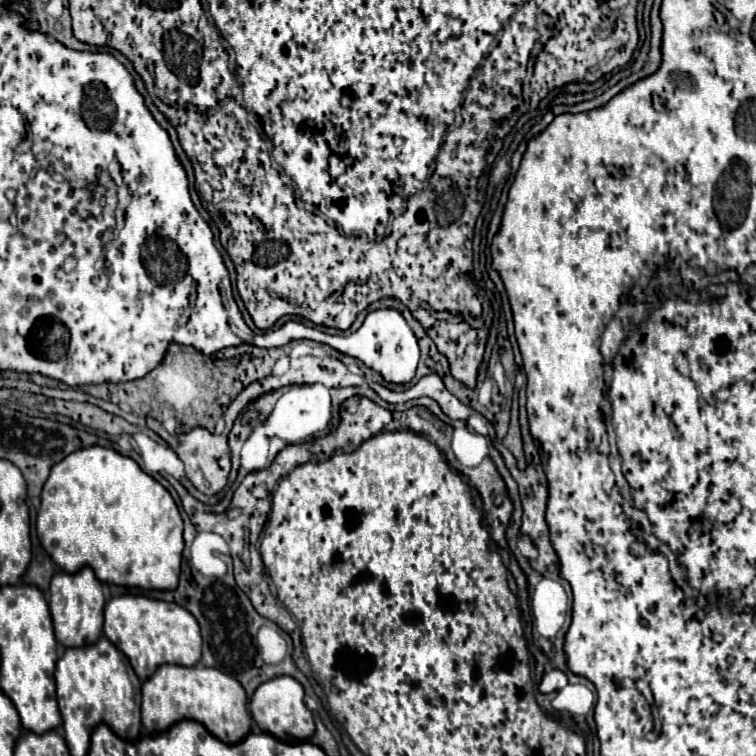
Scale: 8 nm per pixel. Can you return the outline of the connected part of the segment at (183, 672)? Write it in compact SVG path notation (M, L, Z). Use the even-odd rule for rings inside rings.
M163 664L151 678L143 682L141 694L141 720L151 734L167 730L181 718L201 722L215 738L221 738L221 742L239 742L251 730L247 714L247 694L243 686L217 668L209 668L203 664Z

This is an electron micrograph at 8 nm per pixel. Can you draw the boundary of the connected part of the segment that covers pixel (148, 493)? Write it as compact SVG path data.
M81 448L53 466L41 492L37 536L63 570L89 566L99 580L119 586L159 590L177 586L183 554L179 510L157 480L113 448Z

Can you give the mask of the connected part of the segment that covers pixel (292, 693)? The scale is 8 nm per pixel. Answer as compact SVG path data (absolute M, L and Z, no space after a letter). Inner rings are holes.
M277 676L259 684L259 688L255 690L249 702L257 726L267 734L273 734L275 738L305 738L305 740L311 738L311 734L315 732L315 722L313 722L313 714L303 702L303 694L305 692L301 682L295 680L293 676Z

